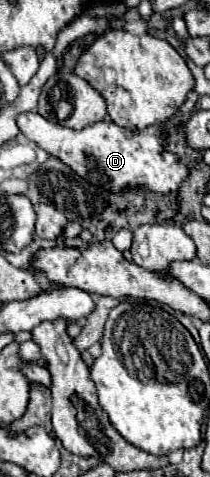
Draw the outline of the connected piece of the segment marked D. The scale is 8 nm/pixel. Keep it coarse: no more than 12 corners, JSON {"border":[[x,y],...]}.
{"border":[[18,115],[28,139],[110,191],[176,191],[188,175],[162,155],[164,125],[82,131]]}

